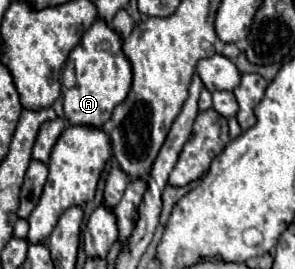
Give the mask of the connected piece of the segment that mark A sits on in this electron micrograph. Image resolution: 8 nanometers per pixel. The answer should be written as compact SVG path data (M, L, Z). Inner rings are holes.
M96 21L80 39L80 43L72 49L70 61L74 65L76 85L72 89L62 87L64 93L64 115L70 125L86 125L94 129L102 129L104 123L112 117L116 105L120 105L132 85L132 67L122 51L120 35L104 25L104 21ZM102 41L110 43L110 51L102 49Z

